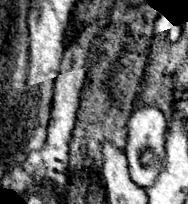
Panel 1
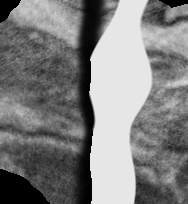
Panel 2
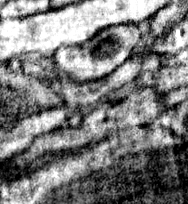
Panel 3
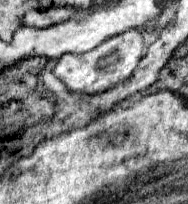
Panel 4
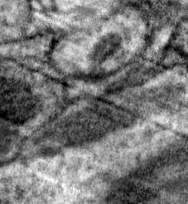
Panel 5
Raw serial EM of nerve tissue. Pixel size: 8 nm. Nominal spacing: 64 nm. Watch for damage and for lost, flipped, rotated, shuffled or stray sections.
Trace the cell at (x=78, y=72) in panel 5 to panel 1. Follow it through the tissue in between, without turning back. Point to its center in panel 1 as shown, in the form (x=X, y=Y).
(x=145, y=128)

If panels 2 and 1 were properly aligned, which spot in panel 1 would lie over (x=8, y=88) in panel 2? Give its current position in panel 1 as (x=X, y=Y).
(x=71, y=11)

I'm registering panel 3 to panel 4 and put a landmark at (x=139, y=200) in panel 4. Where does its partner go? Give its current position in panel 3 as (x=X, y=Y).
(x=130, y=192)

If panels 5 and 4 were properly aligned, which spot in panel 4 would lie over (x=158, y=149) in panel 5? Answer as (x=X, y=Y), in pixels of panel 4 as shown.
(x=146, y=172)

